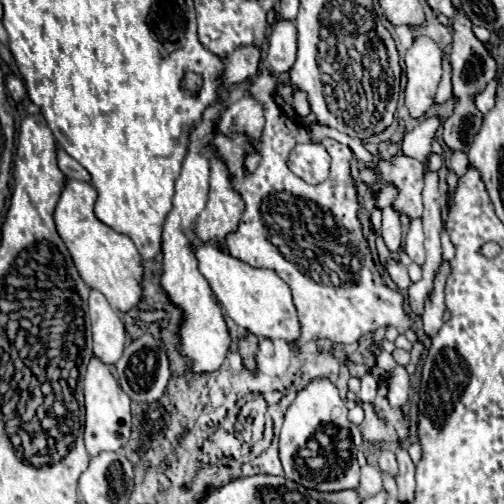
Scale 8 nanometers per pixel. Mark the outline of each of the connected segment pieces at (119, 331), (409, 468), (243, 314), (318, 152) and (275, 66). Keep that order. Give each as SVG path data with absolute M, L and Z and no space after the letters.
M92 291L88 299L88 311L92 319L92 339L94 339L94 357L106 365L114 365L126 345L124 325L118 319L116 311L108 305L100 291Z
M402 447L396 449L396 455L398 455L398 467L400 467L400 471L396 475L398 499L400 501L412 501L412 495L414 495L414 463Z
M212 245L196 247L194 253L198 257L200 273L206 277L216 299L236 325L244 327L256 337L272 341L282 339L290 345L294 345L300 339L300 319L296 315L292 291L274 271L248 267L246 263L240 263L240 259L234 259L232 255Z
M296 145L288 157L288 167L306 183L318 185L328 179L330 157L324 145Z
M278 19L268 47L268 63L274 75L290 71L296 61L296 25Z

